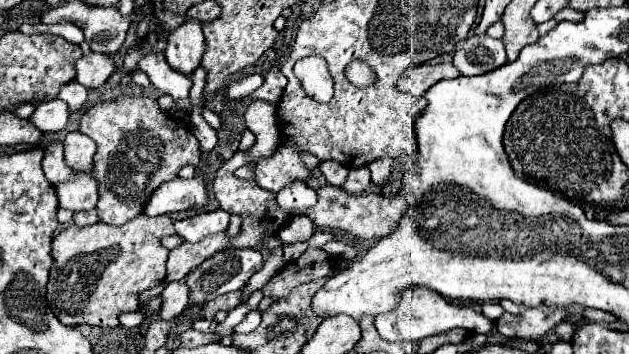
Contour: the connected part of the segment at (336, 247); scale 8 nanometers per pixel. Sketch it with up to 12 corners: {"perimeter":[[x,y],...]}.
{"perimeter":[[331,240],[321,250],[329,256],[355,260],[355,250],[343,242]]}

